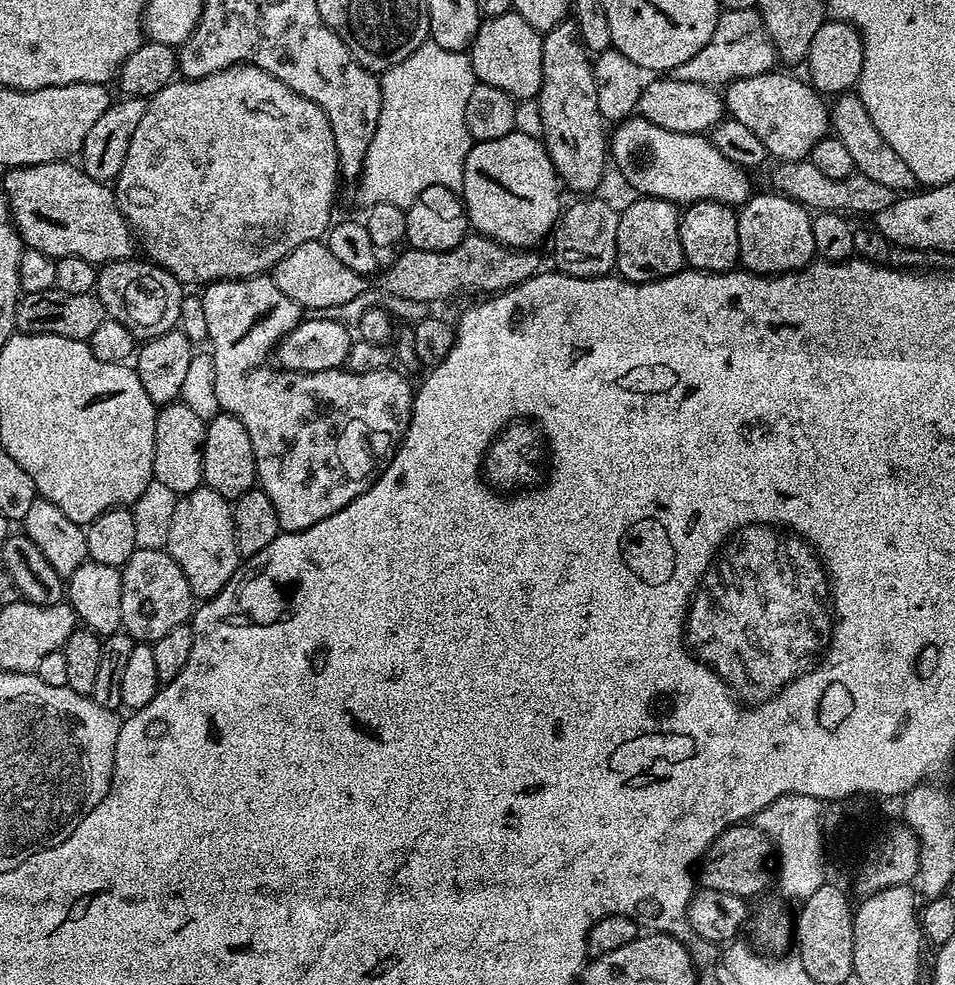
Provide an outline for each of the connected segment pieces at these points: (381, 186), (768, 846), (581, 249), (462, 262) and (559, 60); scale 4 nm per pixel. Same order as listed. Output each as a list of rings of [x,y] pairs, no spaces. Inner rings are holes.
[[[425,42],[410,54],[410,58],[402,58],[398,66],[387,68],[379,82],[382,110],[378,114],[378,130],[374,130],[374,138],[370,138],[358,177],[360,200],[364,206],[389,204],[406,210],[429,190],[463,193],[466,154],[474,143],[466,130],[466,101],[478,82],[471,55],[467,51],[442,50],[442,46]]]
[[[741,822],[731,824],[725,832],[718,834],[718,838],[709,845],[702,860],[704,873],[699,873],[698,880],[701,885],[710,890],[722,890],[726,894],[753,898],[768,883],[774,880],[774,849],[771,842],[756,828],[755,823]]]
[[[576,198],[569,208],[567,205],[550,236],[555,271],[565,272],[568,276],[609,275],[616,267],[619,217],[619,212],[597,198]]]
[[[469,234],[458,246],[450,250],[418,250],[408,248],[388,268],[384,276],[384,284],[396,296],[409,300],[412,304],[432,304],[435,300],[448,300],[459,292],[484,292],[480,294],[495,294],[508,288],[526,282],[530,277],[541,271],[539,251],[522,248],[507,248],[504,244],[491,240],[488,236]]]
[[[565,18],[561,24],[543,33],[543,37],[544,77],[538,97],[542,143],[556,167],[556,175],[560,177],[563,187],[573,188],[576,194],[592,194],[597,191],[610,156],[606,128],[604,132],[606,121],[599,112],[598,91],[592,73],[593,61],[580,39],[575,19]]]

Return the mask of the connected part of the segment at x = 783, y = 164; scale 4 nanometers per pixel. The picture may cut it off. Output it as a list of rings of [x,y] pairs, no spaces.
[[[811,159],[781,160],[775,166],[777,168],[772,172],[771,187],[816,212],[838,212],[852,218],[874,218],[898,199],[897,193],[882,186],[882,182],[874,182],[874,178],[866,178],[866,174],[861,172],[855,171],[846,178],[829,178],[813,166]]]

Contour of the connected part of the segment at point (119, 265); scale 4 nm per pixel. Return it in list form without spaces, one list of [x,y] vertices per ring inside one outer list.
[[[129,258],[127,260],[111,260],[103,265],[96,273],[96,286],[94,295],[100,299],[104,307],[107,319],[122,322],[130,334],[134,334],[137,341],[152,340],[155,336],[161,336],[173,331],[180,320],[180,311],[184,308],[184,292],[179,280],[176,280],[159,264],[153,264],[147,259]]]

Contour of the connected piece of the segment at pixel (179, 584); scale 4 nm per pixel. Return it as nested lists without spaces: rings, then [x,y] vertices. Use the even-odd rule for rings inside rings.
[[[136,547],[134,554],[130,554],[130,558],[119,571],[122,586],[122,628],[136,642],[157,640],[162,638],[162,634],[174,630],[174,626],[182,626],[191,621],[194,597],[190,582],[186,582],[182,566],[178,566],[178,562],[174,562],[174,558],[164,548]]]

